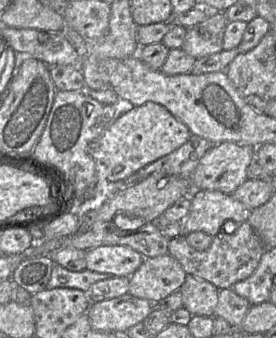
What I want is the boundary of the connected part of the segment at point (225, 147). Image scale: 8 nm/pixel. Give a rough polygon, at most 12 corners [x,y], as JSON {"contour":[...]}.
{"contour":[[213,144],[191,175],[192,192],[232,194],[256,148]]}

